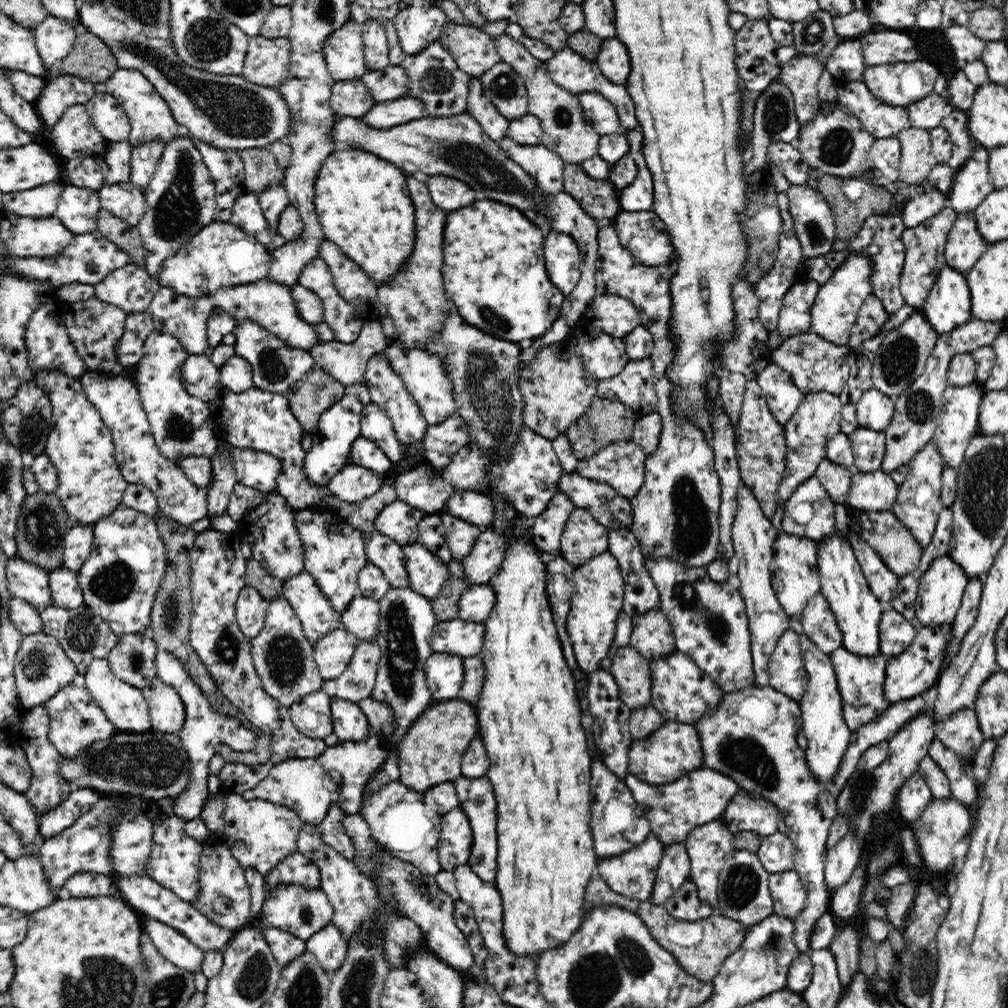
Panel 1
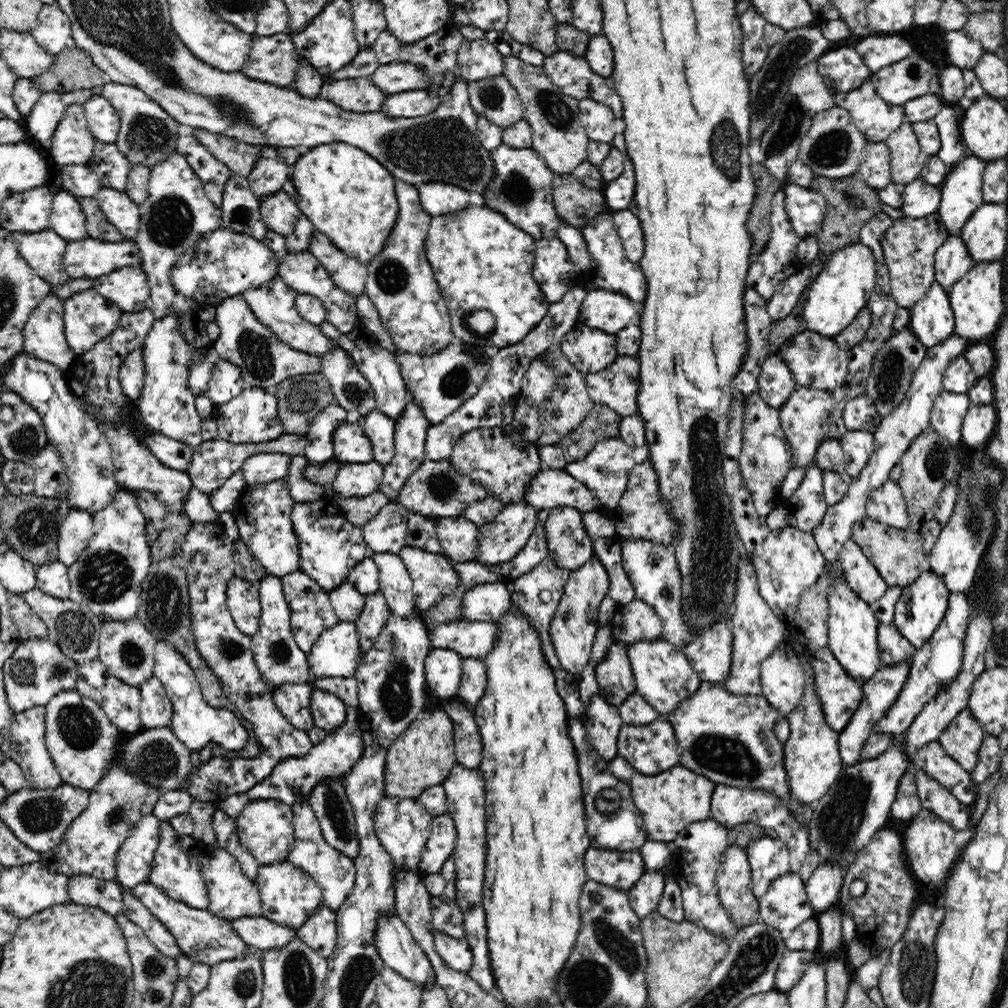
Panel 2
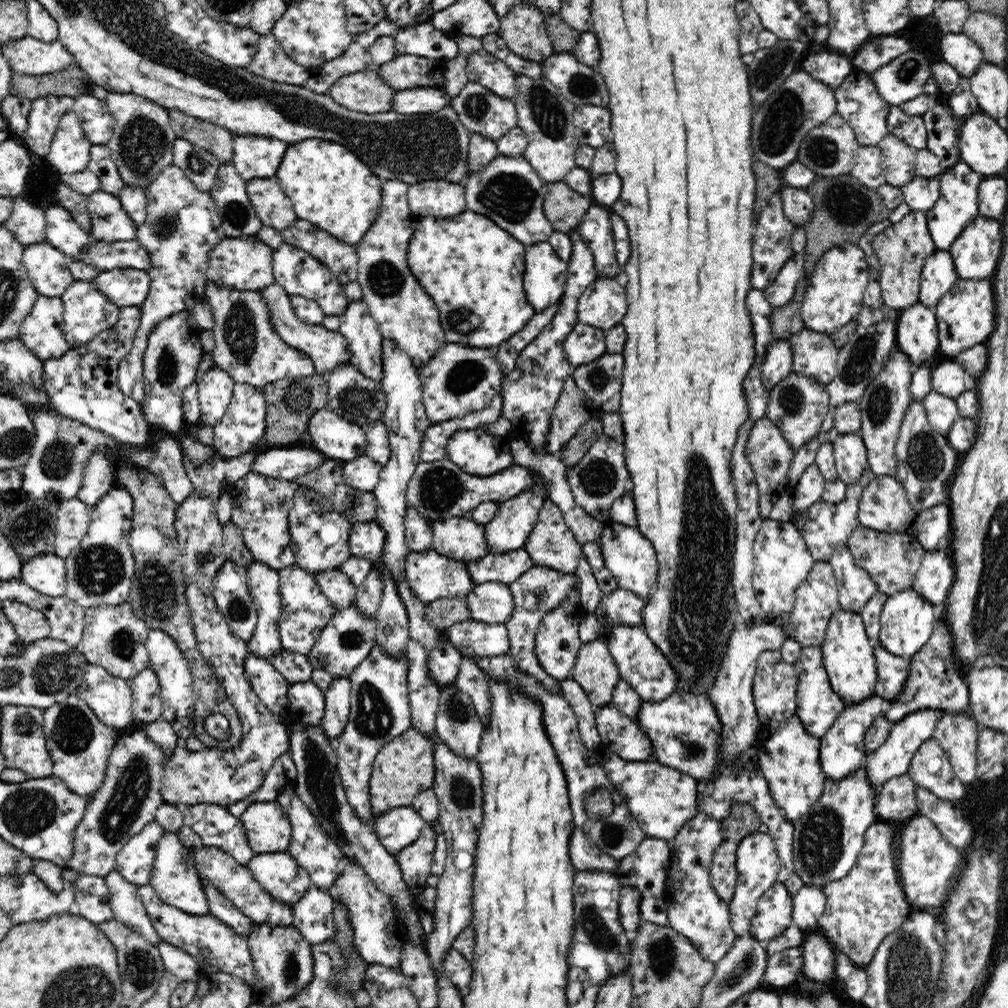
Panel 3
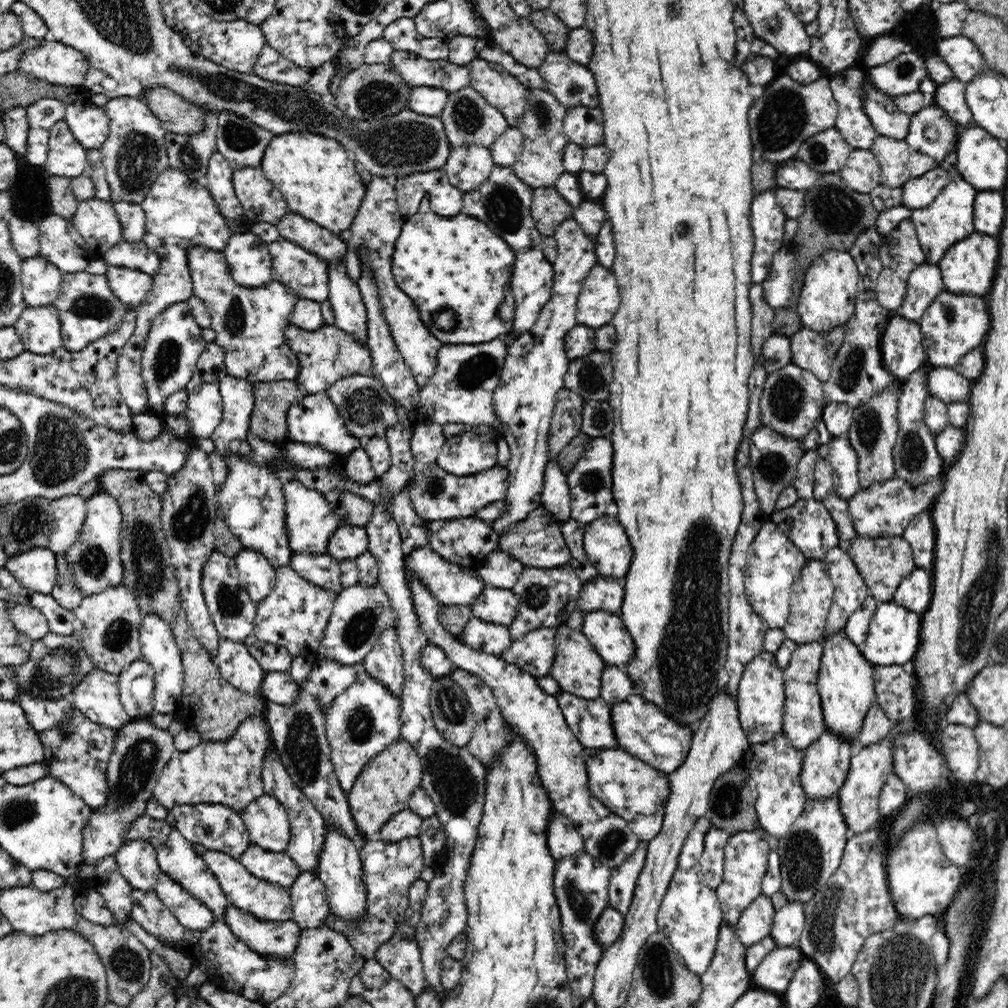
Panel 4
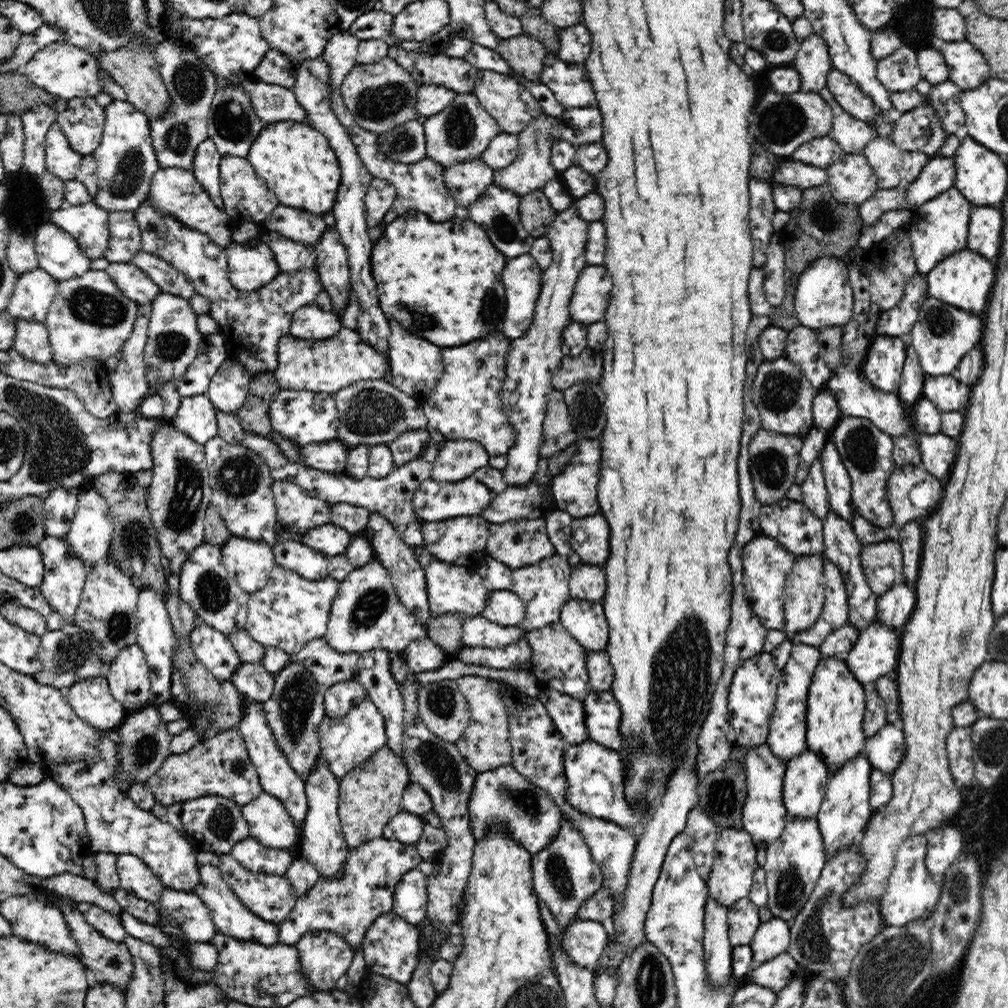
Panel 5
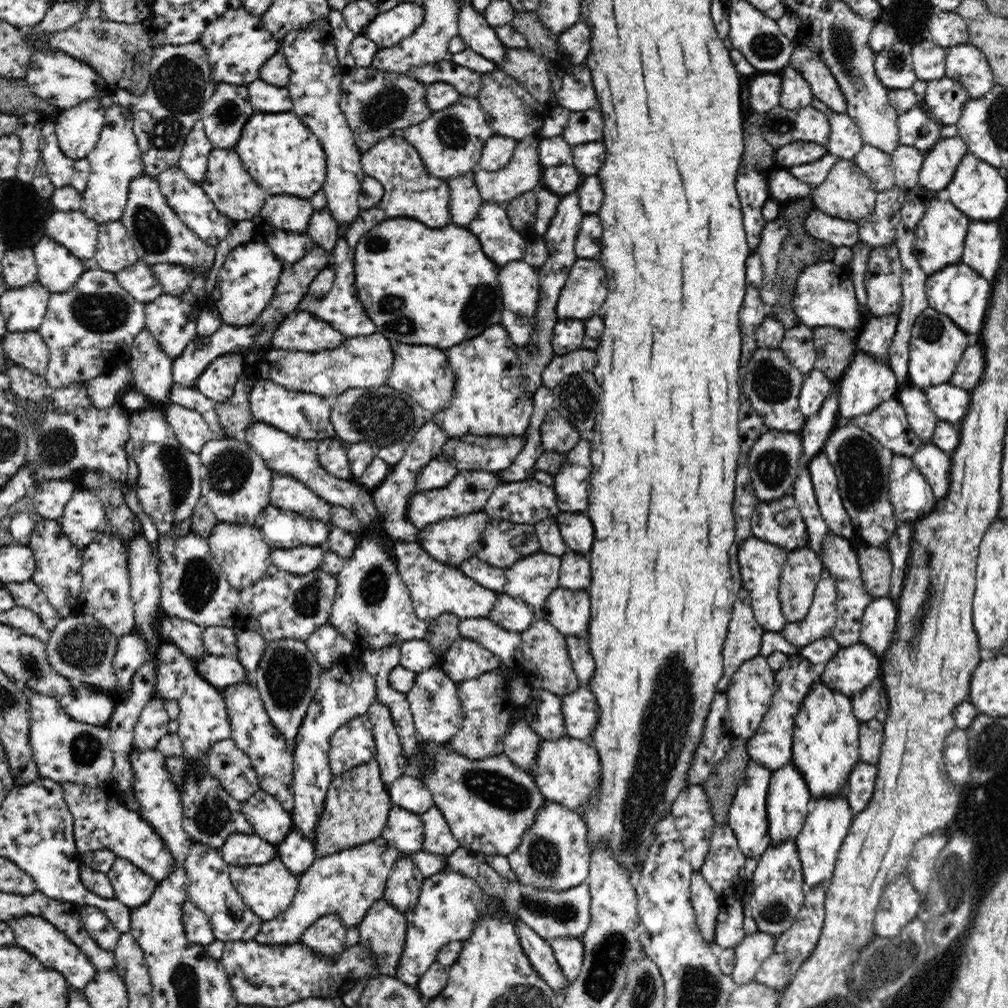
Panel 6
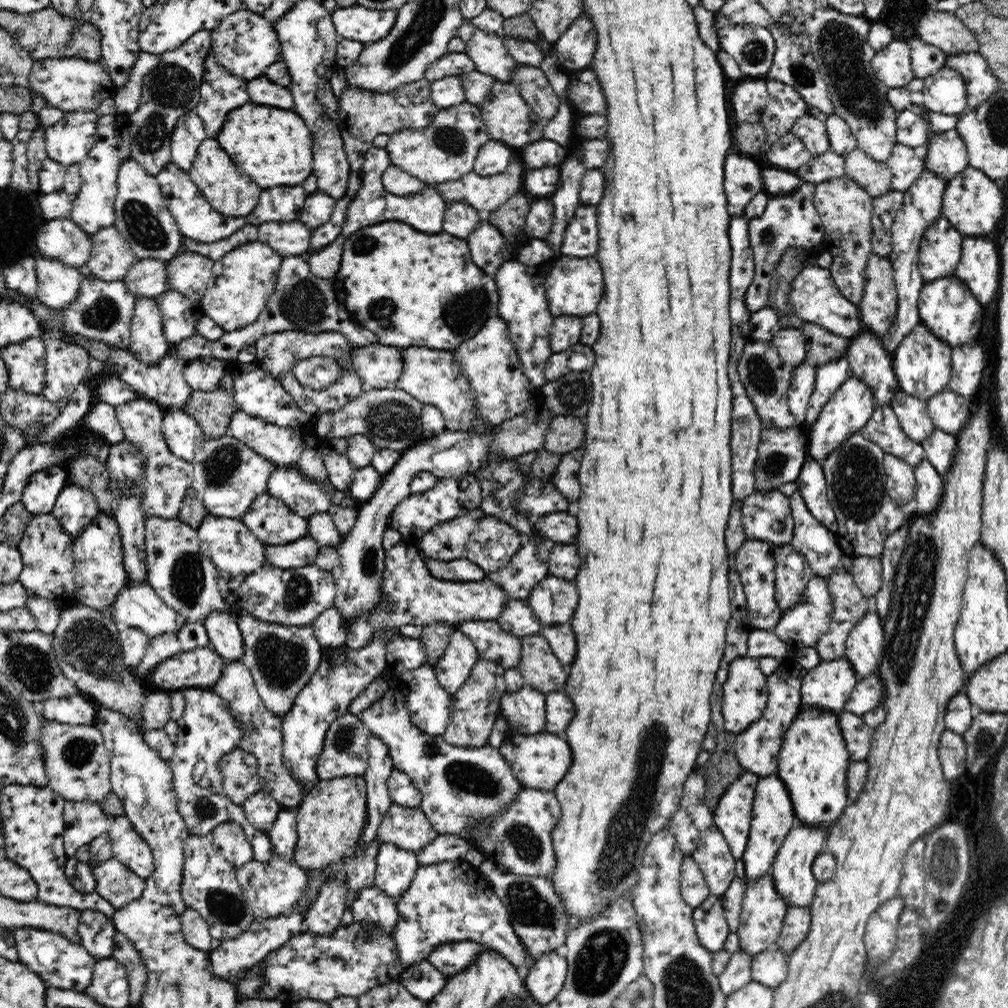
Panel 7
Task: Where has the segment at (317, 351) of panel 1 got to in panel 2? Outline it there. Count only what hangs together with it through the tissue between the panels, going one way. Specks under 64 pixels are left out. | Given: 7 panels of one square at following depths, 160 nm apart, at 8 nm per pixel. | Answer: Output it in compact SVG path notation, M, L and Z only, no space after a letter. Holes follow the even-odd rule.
M339 346L320 358L321 373L334 393L336 405L350 417L365 417L377 410L375 396L368 379L358 370L350 355Z

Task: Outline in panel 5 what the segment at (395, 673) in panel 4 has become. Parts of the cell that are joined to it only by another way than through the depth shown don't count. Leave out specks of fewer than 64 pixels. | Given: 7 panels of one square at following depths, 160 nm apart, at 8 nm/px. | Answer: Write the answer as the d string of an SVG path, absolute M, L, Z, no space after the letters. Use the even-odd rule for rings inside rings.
M378 649L359 653L356 674L358 681L366 689L368 700L372 702L373 706L376 706L376 709L382 716L382 721L384 721L386 736L385 747L394 751L398 757L402 757L405 730L403 694L391 676L388 662L390 662L390 652L387 650Z

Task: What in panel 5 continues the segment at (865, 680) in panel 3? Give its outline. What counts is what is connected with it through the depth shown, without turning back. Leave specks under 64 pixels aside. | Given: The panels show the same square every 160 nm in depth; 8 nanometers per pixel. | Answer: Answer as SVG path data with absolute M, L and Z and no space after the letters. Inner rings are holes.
M828 657L818 663L807 699L806 751L822 756L828 773L832 775L836 774L845 762L863 752L867 740L863 730L865 692L846 667L844 659Z

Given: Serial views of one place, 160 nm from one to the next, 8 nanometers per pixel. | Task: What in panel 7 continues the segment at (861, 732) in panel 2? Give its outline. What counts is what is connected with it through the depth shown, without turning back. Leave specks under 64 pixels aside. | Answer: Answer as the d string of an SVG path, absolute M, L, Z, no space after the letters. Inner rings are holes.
M776 773L767 777L759 777L758 784L754 788L754 800L752 802L753 818L750 820L746 850L741 856L744 866L744 876L742 878L746 882L746 886L770 873L778 848L782 846L788 830L794 826L795 821L790 795L788 795L784 783L780 781Z

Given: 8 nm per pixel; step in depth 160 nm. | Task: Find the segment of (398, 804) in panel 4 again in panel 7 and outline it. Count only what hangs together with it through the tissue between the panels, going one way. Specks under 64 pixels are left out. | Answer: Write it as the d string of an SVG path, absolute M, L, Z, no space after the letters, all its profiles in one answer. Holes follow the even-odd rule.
M354 775L319 780L304 797L294 808L298 840L294 842L294 854L289 860L306 872L318 872L346 857L356 846L367 818L366 779Z

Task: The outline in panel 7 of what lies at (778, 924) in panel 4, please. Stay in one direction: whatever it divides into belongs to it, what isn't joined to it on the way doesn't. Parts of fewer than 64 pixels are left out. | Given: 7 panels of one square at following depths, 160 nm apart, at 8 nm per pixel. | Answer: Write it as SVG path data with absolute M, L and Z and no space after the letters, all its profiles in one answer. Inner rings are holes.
M738 951L731 955L724 972L717 976L720 993L724 993L728 997L752 981L750 972L752 959L747 954Z

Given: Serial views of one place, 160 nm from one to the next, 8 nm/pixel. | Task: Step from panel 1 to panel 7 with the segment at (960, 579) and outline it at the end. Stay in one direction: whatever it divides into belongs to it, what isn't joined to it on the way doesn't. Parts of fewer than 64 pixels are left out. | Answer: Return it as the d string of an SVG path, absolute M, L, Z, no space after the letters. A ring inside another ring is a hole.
M846 657L821 662L802 680L798 715L806 710L820 710L823 714L838 716L844 712L858 682L859 678Z

